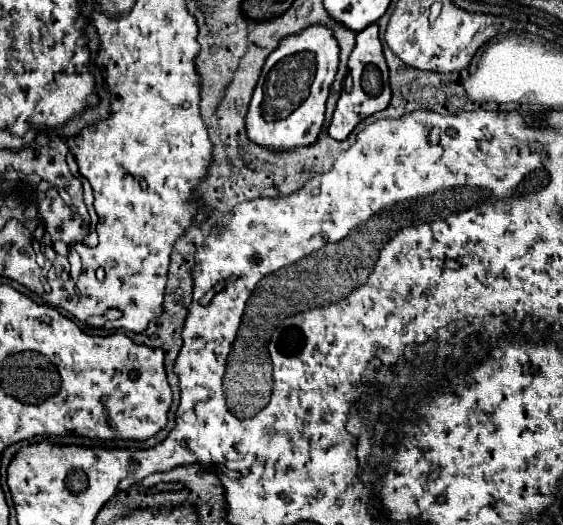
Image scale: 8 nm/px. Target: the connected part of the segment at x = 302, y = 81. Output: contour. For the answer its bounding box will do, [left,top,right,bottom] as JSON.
[245,24,339,150]

